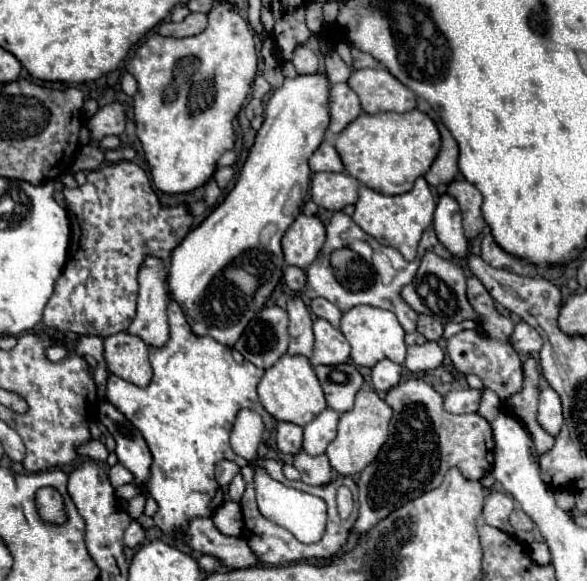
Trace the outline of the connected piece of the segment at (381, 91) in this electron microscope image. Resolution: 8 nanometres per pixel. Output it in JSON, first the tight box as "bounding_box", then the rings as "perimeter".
{"bounding_box":[348,68,416,116],"perimeter":[[[384,68],[354,70],[348,86],[358,94],[362,112],[372,116],[380,112],[410,112],[416,108],[416,94]]]}

